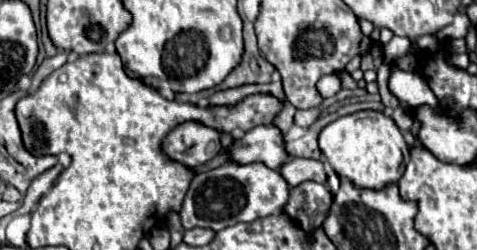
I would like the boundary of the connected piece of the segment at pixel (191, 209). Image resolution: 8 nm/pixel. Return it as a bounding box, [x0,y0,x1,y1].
[179,162,289,232]

